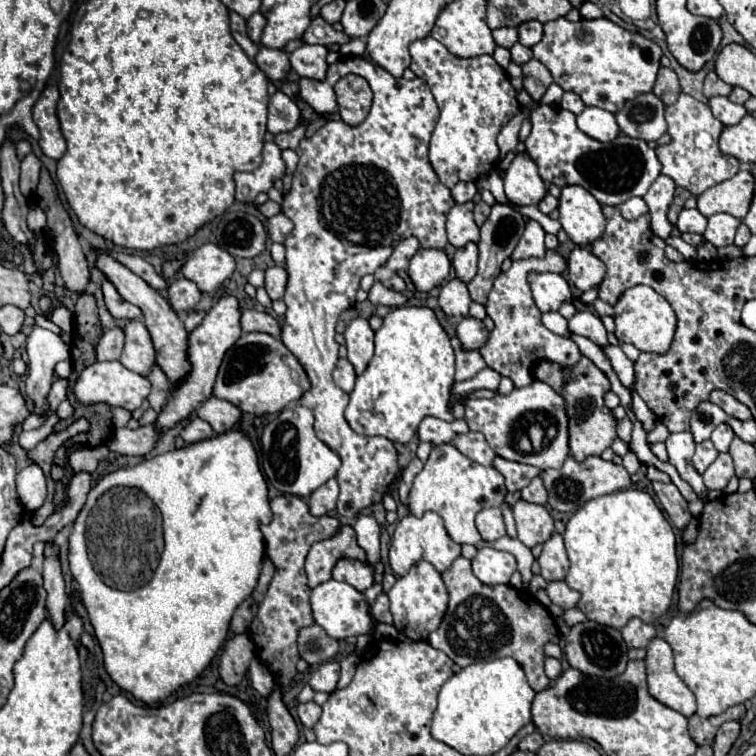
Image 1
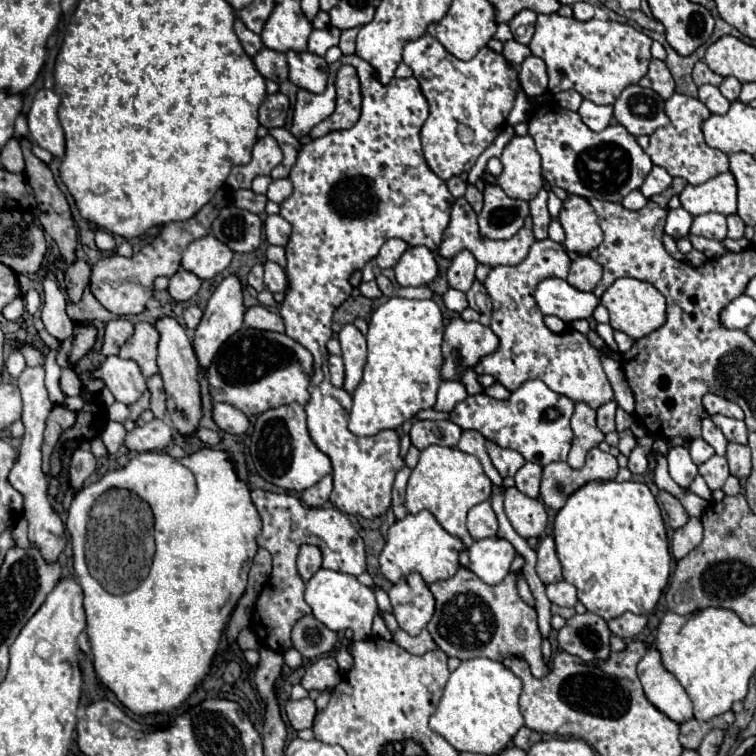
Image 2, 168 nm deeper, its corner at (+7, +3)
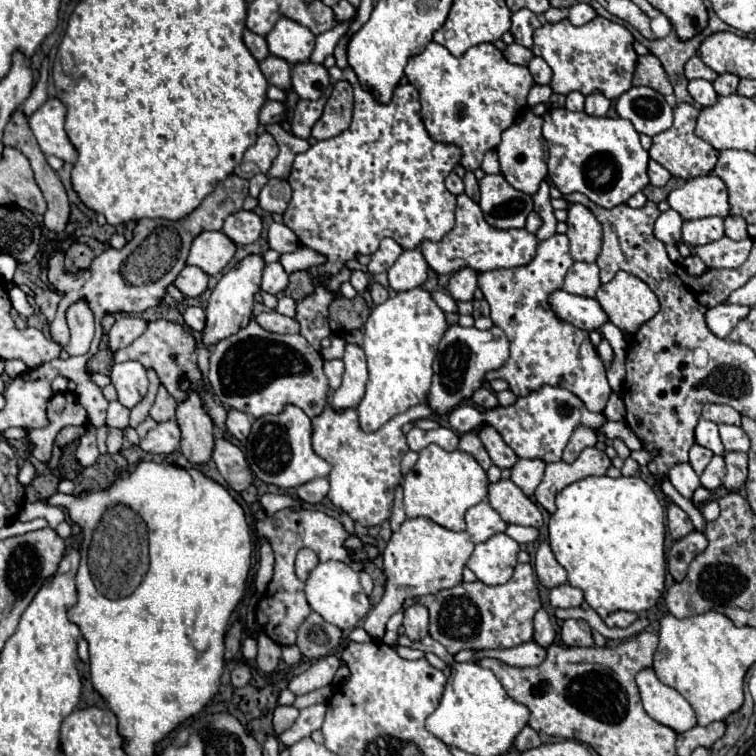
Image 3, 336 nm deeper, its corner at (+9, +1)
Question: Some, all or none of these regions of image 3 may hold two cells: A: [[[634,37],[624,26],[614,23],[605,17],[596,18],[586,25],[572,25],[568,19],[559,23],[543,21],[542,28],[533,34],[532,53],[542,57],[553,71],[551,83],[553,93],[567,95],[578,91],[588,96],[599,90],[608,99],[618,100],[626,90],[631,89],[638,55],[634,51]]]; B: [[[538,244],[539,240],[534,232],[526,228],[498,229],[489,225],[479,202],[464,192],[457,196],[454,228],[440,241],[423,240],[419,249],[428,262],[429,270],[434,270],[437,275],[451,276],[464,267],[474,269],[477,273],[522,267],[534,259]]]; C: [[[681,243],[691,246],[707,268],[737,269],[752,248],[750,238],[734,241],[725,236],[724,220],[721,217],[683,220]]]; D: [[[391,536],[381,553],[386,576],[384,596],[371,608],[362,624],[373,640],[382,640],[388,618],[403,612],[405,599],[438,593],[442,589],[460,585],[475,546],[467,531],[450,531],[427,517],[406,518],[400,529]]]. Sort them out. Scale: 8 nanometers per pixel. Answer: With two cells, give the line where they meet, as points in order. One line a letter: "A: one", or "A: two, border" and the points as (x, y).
A: one
B: one
C: two, border (724, 236), (722, 235), (715, 240), (693, 248)
D: one

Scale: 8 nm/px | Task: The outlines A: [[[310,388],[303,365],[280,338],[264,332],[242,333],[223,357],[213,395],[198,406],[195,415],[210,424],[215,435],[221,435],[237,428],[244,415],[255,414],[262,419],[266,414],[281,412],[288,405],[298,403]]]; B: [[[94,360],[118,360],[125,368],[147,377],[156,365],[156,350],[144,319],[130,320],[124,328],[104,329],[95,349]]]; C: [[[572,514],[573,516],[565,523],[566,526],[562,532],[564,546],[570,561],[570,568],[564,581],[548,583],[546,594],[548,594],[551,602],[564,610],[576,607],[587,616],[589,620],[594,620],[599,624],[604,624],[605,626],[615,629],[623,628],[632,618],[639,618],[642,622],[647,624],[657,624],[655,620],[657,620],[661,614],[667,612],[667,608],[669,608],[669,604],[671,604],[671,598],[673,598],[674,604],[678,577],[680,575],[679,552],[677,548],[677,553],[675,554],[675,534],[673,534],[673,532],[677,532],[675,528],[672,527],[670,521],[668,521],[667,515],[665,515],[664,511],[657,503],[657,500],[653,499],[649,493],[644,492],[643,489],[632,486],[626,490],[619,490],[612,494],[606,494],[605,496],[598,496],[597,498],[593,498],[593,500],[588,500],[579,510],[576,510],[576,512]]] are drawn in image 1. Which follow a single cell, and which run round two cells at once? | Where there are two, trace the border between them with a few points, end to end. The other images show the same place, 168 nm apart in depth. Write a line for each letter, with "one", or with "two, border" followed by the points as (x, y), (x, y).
A: two, border (212, 396), (215, 395), (220, 399), (230, 401), (241, 410), (243, 415)
B: two, border (124, 328), (124, 343), (119, 356), (120, 360)
C: two, border (564, 580), (580, 594), (576, 606)

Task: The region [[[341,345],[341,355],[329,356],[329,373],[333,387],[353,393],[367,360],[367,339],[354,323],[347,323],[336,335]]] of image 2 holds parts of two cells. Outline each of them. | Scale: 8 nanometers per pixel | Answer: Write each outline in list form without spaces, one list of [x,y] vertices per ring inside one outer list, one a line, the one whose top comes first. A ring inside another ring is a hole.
[[[347,323],[336,335],[341,345],[341,357],[345,365],[343,388],[353,393],[360,380],[367,360],[367,339],[354,323]]]
[[[341,355],[329,356],[329,373],[333,387],[343,388],[345,378],[345,365]]]

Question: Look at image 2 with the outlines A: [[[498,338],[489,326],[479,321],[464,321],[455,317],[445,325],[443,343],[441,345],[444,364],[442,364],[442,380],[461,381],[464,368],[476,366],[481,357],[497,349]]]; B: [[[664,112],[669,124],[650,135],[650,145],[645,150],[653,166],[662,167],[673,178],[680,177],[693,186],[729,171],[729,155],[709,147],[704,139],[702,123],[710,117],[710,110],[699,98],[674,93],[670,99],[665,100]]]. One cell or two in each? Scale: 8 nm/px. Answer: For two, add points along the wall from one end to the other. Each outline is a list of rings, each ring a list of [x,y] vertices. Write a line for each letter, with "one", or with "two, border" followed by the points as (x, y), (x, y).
A: one
B: one

